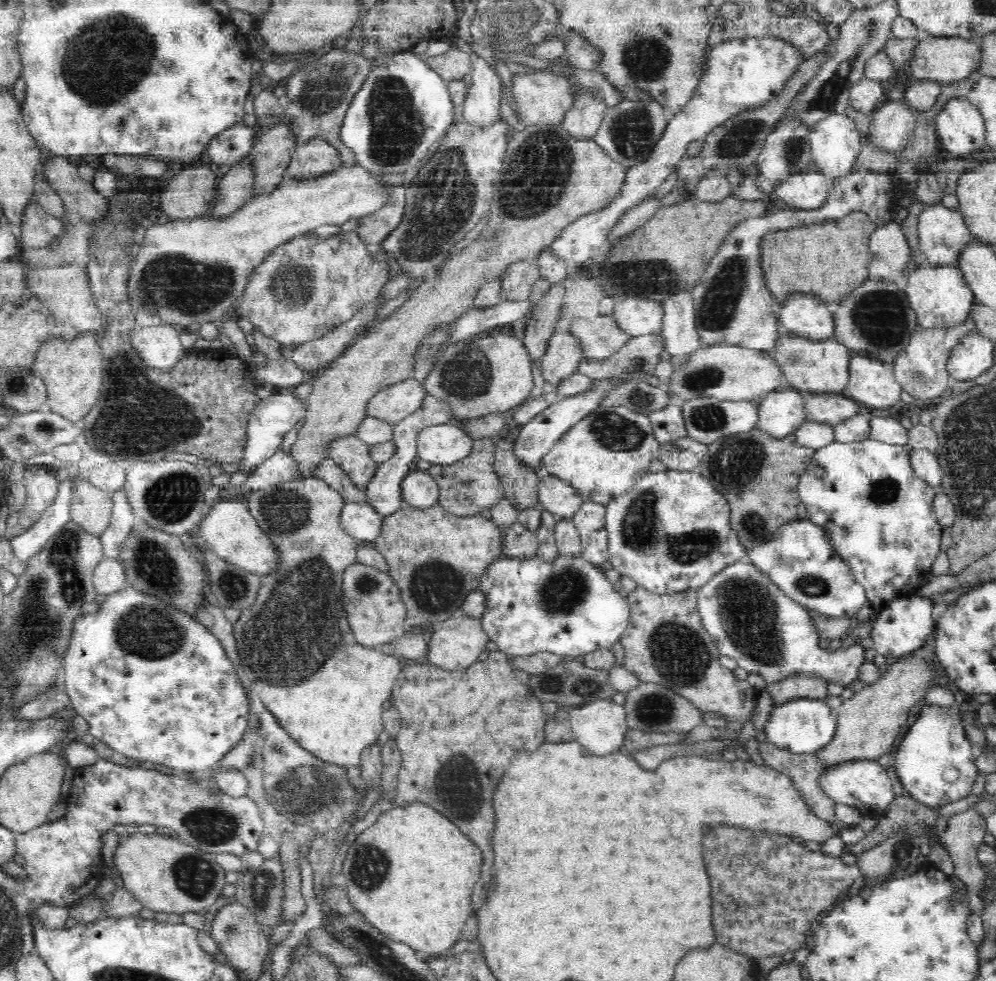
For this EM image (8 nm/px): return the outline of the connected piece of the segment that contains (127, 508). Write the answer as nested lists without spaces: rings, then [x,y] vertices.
[[[123,488],[117,493],[114,492],[112,502],[113,511],[109,527],[105,528],[99,537],[103,546],[103,556],[119,561],[122,544],[130,534],[130,529],[134,528],[134,524],[140,524],[140,519],[134,516],[131,503],[128,502]]]

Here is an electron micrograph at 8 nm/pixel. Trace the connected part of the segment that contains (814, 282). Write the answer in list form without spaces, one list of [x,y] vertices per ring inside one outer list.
[[[856,211],[834,222],[810,224],[810,226],[770,232],[762,236],[762,242],[759,245],[761,268],[774,302],[779,305],[783,304],[788,299],[788,294],[792,294],[792,292],[814,294],[822,302],[846,300],[846,296],[854,288],[858,288],[858,284],[862,284],[862,280],[868,280],[870,263],[876,258],[868,248],[868,242],[876,229],[876,223],[866,213]]]

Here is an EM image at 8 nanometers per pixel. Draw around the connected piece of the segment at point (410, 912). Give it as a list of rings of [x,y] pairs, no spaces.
[[[414,800],[410,804],[394,806],[385,813],[381,813],[374,824],[356,837],[347,851],[340,875],[345,879],[347,897],[355,912],[363,915],[368,923],[380,932],[389,935],[392,940],[409,944],[416,952],[423,953],[424,956],[435,955],[436,958],[443,951],[452,948],[461,939],[461,934],[464,933],[466,918],[472,914],[472,890],[480,878],[480,866],[482,866],[482,852],[480,852],[478,845],[474,844],[449,817],[438,812],[432,805]]]

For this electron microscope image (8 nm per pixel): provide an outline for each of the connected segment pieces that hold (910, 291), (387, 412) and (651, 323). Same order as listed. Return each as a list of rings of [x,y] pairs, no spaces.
[[[923,263],[909,272],[905,288],[910,306],[917,316],[920,328],[956,327],[970,316],[975,294],[958,268],[942,266],[934,268]]]
[[[412,376],[402,382],[383,388],[370,399],[366,417],[376,418],[390,425],[406,419],[424,402],[425,389]]]
[[[638,297],[616,300],[613,312],[618,326],[631,336],[660,333],[663,314],[660,301]]]

